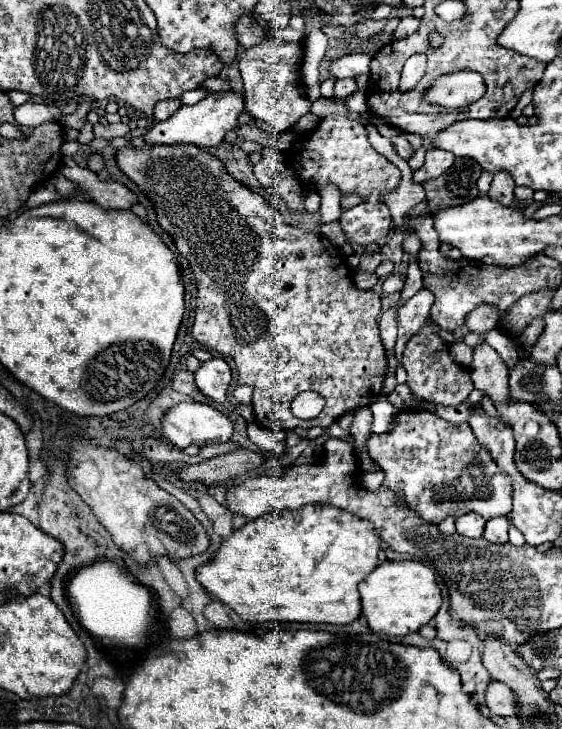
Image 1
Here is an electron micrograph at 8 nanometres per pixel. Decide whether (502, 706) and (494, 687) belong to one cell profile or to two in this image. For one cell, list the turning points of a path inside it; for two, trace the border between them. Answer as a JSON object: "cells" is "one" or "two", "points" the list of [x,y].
{"cells":"one","points":[[496,707]]}

